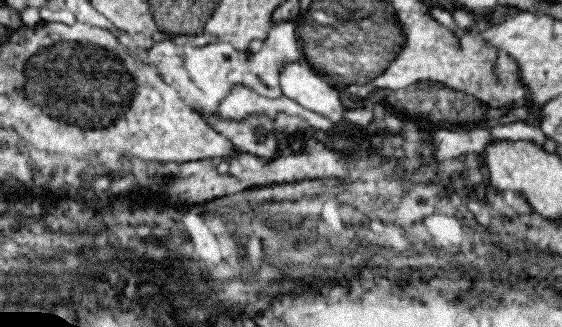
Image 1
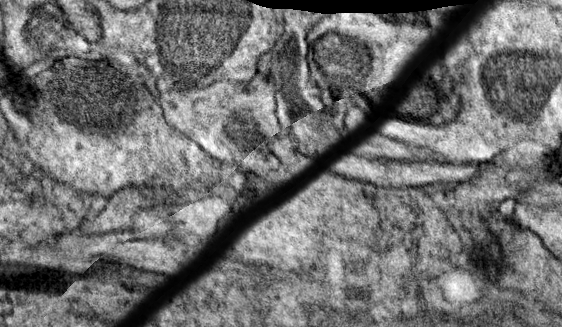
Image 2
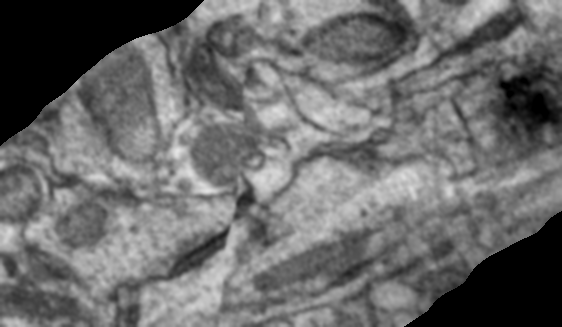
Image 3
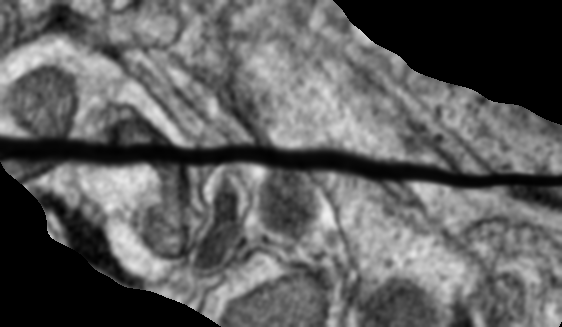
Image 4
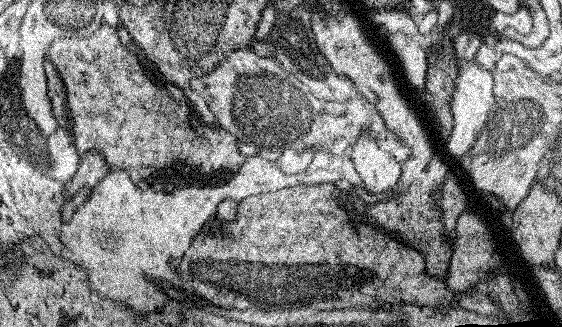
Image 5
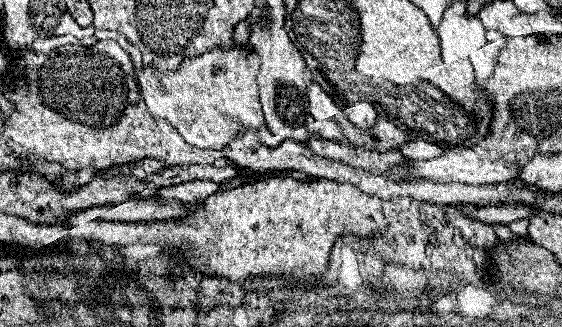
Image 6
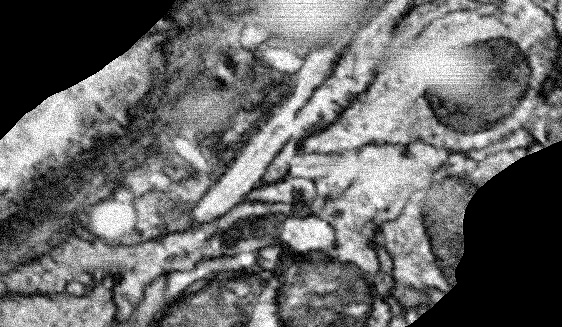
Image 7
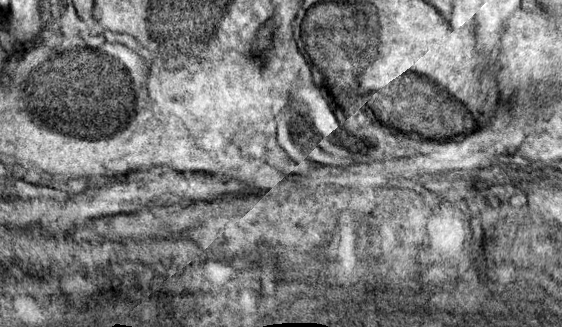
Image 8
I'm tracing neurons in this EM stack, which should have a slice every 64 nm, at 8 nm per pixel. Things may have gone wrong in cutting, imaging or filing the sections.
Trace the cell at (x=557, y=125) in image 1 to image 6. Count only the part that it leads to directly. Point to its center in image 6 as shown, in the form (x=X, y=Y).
(x=548, y=174)

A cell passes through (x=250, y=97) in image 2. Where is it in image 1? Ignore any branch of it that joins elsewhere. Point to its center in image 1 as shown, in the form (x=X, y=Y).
(x=203, y=76)

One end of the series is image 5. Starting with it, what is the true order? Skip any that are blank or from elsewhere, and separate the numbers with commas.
5, 3, 4, 2, 6, 8, 7, 1

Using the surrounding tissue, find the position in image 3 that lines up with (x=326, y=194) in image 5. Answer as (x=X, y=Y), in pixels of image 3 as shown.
(x=328, y=162)

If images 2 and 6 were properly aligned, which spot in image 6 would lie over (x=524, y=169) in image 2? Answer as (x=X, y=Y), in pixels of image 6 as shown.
(x=539, y=190)

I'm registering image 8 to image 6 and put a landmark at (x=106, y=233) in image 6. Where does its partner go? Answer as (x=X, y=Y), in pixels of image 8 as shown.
(x=85, y=254)

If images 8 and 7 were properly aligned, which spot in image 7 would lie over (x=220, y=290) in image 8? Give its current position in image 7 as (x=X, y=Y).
(x=240, y=19)

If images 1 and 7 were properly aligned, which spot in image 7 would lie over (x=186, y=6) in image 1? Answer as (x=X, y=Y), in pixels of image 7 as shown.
(x=454, y=219)

